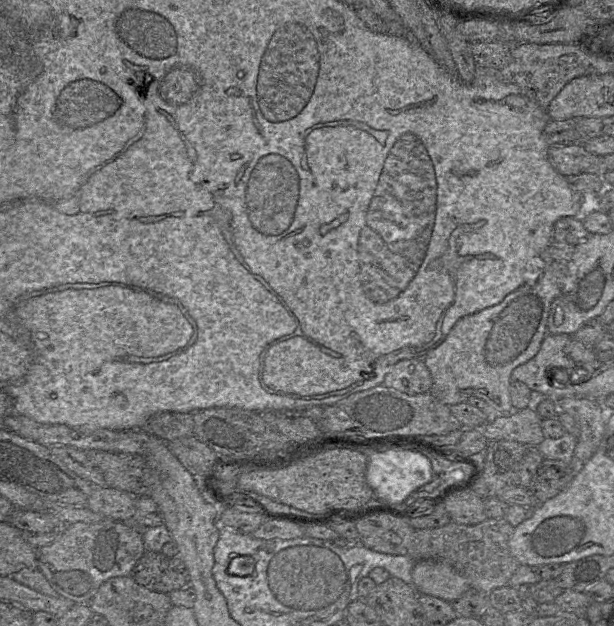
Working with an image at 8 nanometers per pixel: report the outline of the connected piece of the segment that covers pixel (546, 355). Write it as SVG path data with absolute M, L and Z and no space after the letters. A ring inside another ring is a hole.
M547 334L537 354L523 365L512 371L511 381L525 383L536 398L547 398L557 402L559 398L588 398L581 396L573 389L573 384L552 388L552 373L560 372L568 377L568 373L576 372L576 363L564 352L564 347L572 335Z

